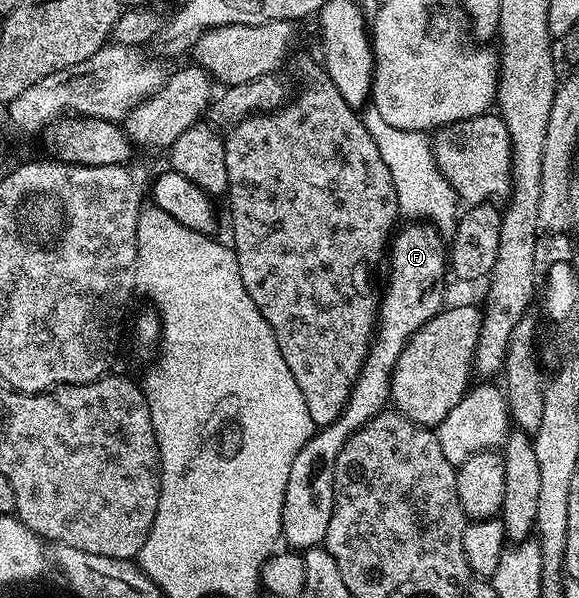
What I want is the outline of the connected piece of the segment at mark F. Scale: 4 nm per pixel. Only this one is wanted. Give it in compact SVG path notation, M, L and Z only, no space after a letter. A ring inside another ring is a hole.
M430 222L405 224L394 233L389 245L391 269L387 272L387 288L385 284L379 301L375 335L357 382L349 394L349 402L333 423L322 425L309 442L297 450L297 458L293 458L293 466L289 466L289 482L285 486L285 502L281 510L281 530L282 539L288 540L292 549L317 548L326 541L329 518L333 518L337 454L341 454L345 442L361 425L388 407L393 366L397 366L401 350L405 350L412 334L421 330L429 318L445 307L443 283L449 277L449 264L445 259L444 237Z

